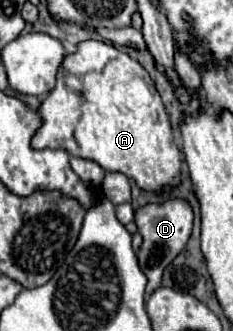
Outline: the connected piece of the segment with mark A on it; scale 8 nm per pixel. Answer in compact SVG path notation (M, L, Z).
M103 41L79 43L79 51L65 57L57 75L57 87L37 111L43 119L43 125L33 137L33 149L67 149L69 155L91 159L105 171L119 171L131 177L143 191L167 191L169 187L179 187L183 155L175 145L173 129L161 97L149 73L117 47Z

